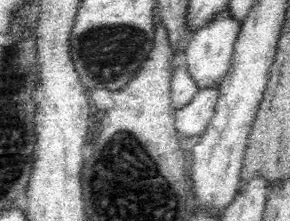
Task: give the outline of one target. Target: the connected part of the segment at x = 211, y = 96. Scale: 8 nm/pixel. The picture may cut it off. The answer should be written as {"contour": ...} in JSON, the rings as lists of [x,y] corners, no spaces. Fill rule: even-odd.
{"contour":[[[221,81],[210,88],[200,89],[187,106],[176,112],[174,122],[179,137],[195,137],[207,128],[213,118],[221,94]]]}

